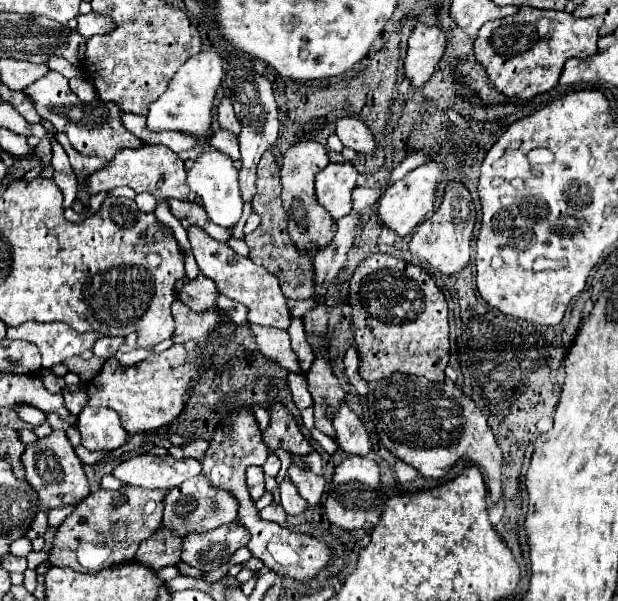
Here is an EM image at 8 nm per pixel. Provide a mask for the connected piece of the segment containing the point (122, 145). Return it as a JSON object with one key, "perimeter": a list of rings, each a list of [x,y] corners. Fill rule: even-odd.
{"perimeter":[[[48,71],[44,77],[36,79],[32,85],[24,89],[24,93],[32,99],[38,115],[42,119],[48,119],[56,131],[62,131],[68,135],[74,149],[78,149],[82,155],[98,155],[102,159],[112,159],[116,151],[120,149],[134,149],[140,147],[142,141],[128,133],[120,121],[120,109],[114,103],[96,101],[92,105],[82,103],[68,87],[68,79],[60,75],[58,71]]]}

